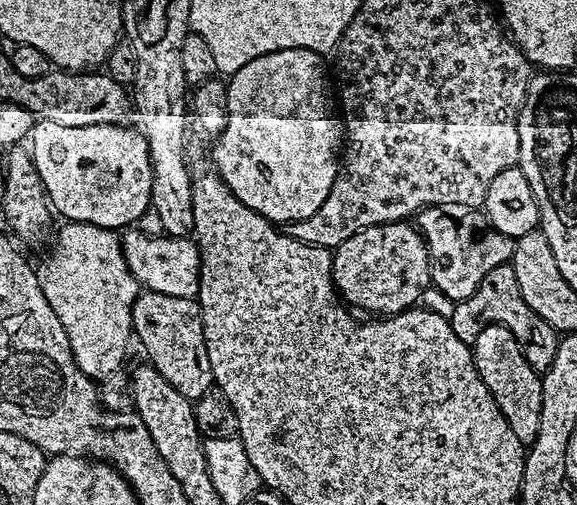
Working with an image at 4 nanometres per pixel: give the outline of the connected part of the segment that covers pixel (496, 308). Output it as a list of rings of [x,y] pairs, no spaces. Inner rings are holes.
[[[511,262],[498,265],[498,269],[490,269],[490,273],[486,273],[486,277],[482,277],[478,289],[474,289],[474,293],[470,293],[468,299],[461,299],[455,304],[453,315],[450,318],[454,333],[458,333],[458,338],[469,345],[476,342],[481,321],[485,324],[497,323],[510,329],[510,333],[514,333],[526,361],[530,361],[530,365],[536,371],[543,373],[550,369],[550,365],[554,365],[554,357],[558,357],[561,332],[546,325],[546,321],[542,321],[542,317],[538,317],[538,313],[534,313],[534,309],[530,309],[530,305],[526,305]]]

